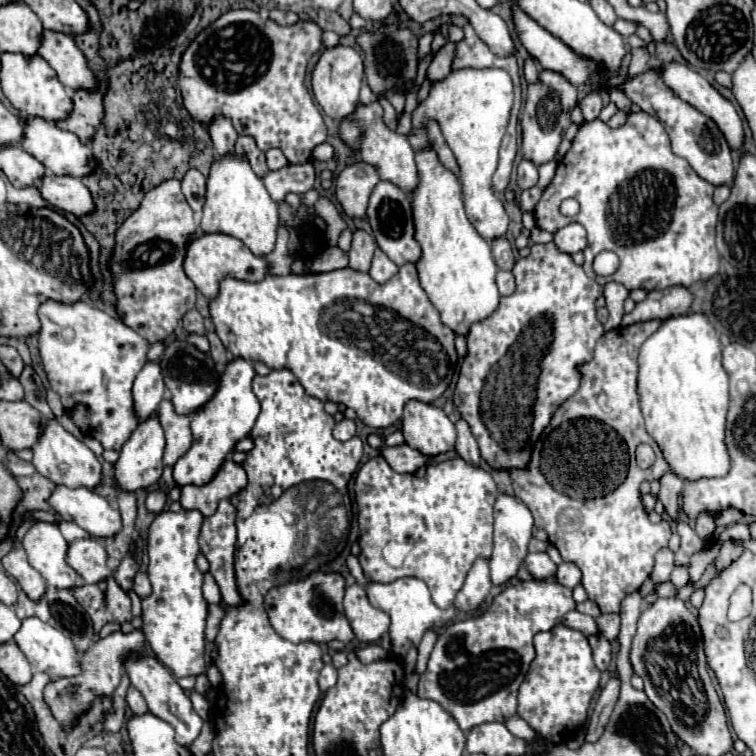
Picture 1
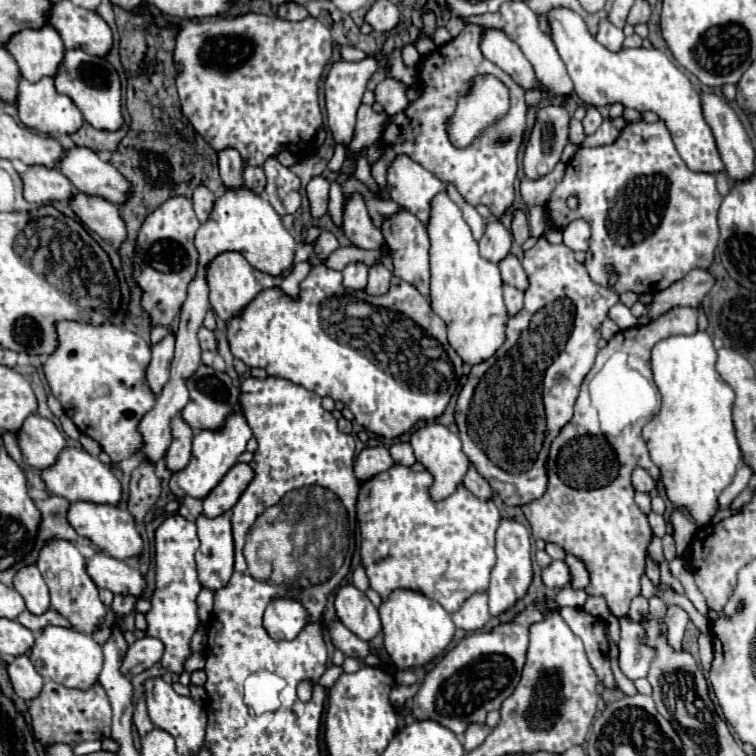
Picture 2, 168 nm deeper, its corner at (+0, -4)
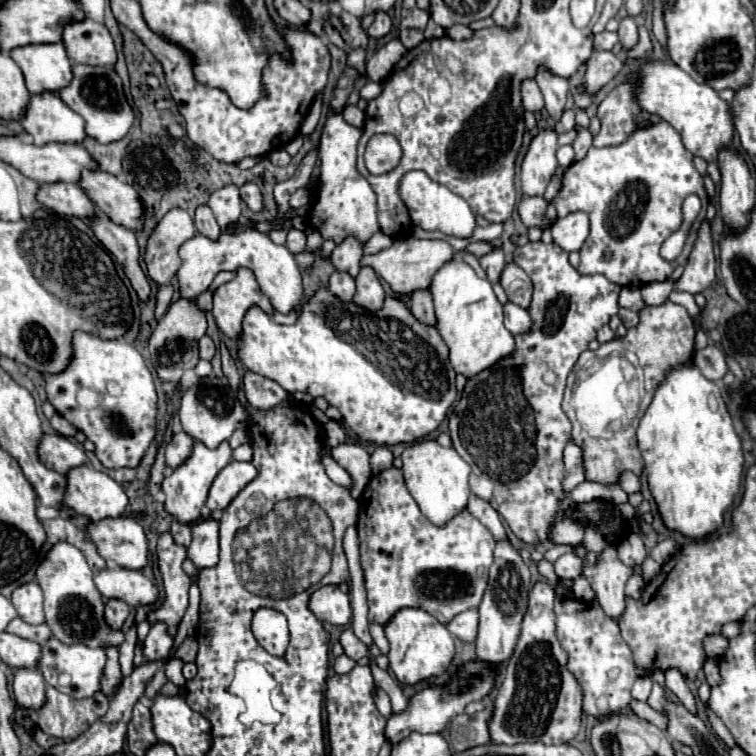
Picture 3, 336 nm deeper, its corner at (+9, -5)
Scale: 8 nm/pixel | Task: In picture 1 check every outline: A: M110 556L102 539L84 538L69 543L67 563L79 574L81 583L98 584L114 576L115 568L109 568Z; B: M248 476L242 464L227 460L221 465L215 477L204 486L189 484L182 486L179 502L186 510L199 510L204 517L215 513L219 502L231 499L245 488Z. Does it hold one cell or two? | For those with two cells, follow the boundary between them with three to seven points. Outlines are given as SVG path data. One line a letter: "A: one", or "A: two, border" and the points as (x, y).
A: one
B: one

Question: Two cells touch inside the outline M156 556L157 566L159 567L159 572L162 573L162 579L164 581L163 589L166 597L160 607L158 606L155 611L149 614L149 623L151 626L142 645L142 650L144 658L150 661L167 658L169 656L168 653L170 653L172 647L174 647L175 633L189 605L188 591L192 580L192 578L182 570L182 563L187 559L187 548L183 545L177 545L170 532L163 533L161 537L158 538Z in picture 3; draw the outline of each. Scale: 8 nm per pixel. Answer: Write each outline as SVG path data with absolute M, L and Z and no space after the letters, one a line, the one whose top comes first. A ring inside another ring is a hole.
M170 532L163 533L158 538L156 556L166 597L160 607L150 612L149 623L164 622L169 632L176 633L189 605L188 591L192 578L182 570L182 563L187 559L187 548L177 545Z
M151 623L150 630L142 645L144 658L150 661L165 659L174 647L175 633L169 632L166 623Z

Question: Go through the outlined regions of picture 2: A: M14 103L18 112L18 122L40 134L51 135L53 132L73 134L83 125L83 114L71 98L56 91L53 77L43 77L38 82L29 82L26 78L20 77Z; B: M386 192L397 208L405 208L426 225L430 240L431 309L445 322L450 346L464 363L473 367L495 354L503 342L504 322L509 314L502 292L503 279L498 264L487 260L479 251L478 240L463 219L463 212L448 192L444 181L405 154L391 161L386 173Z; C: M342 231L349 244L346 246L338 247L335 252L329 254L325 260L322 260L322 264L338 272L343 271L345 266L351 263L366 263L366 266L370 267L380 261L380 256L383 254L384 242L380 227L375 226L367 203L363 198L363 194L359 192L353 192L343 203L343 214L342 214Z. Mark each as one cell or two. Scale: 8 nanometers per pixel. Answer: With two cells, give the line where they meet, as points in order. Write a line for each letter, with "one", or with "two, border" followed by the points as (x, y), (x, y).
A: one
B: two, border (445, 191), (439, 191), (430, 200), (426, 225)
C: two, border (349, 243), (351, 242), (354, 245), (367, 249), (382, 250)

